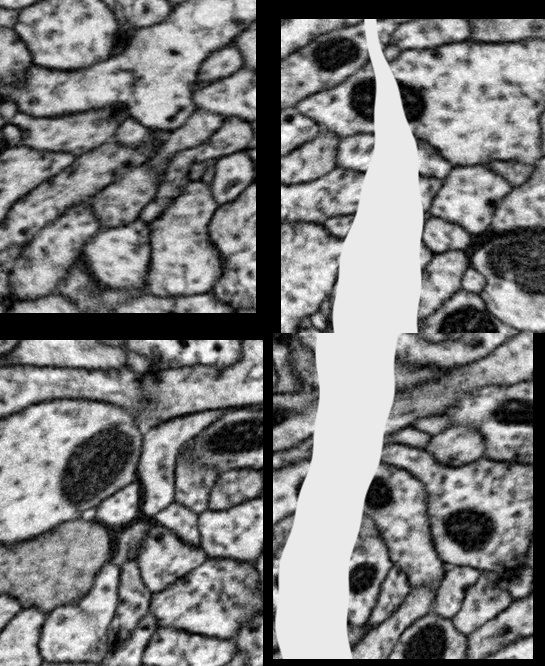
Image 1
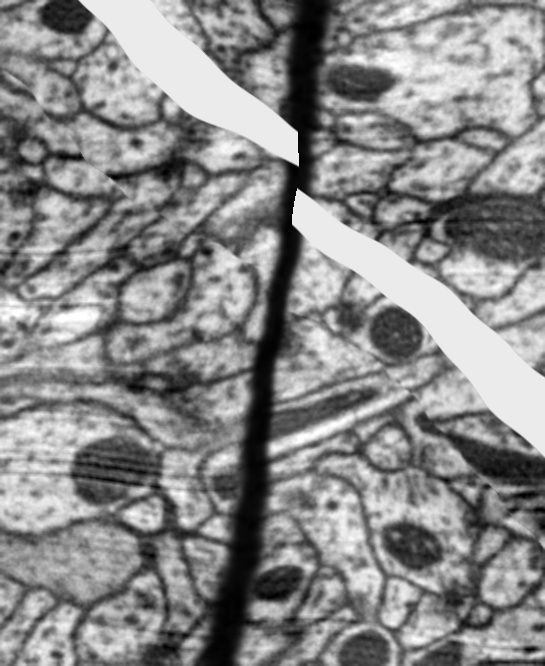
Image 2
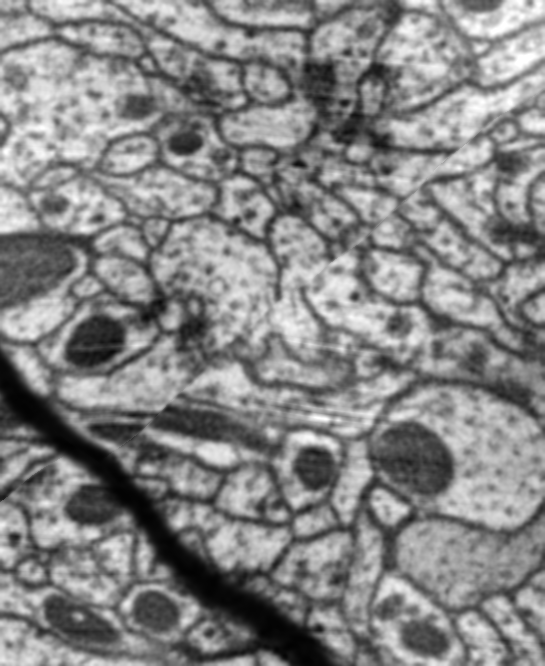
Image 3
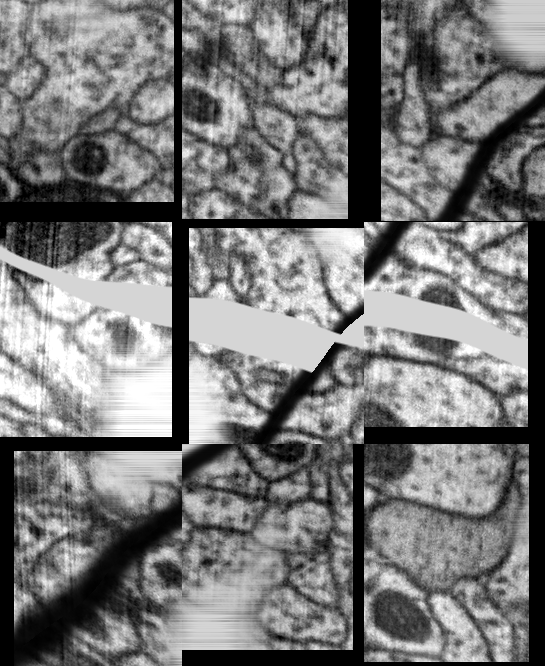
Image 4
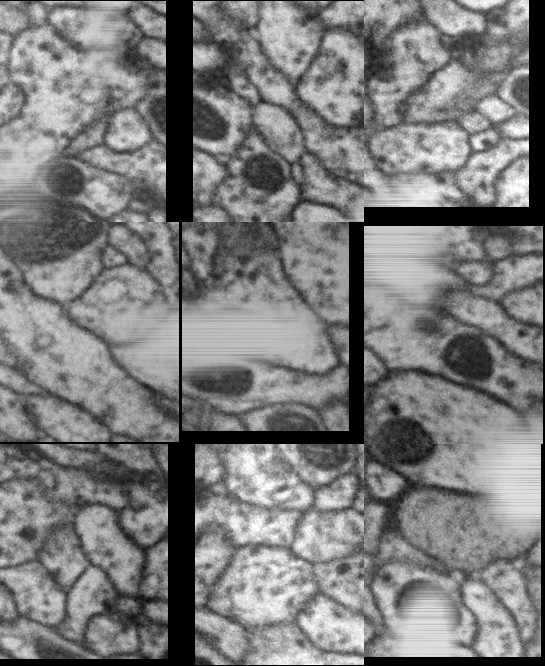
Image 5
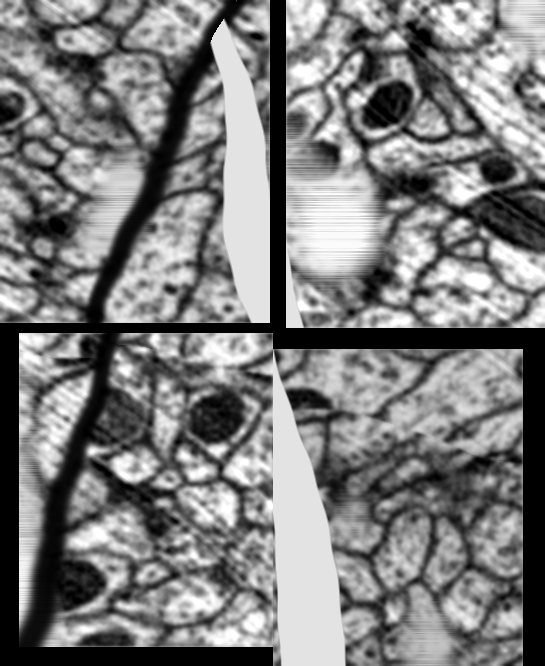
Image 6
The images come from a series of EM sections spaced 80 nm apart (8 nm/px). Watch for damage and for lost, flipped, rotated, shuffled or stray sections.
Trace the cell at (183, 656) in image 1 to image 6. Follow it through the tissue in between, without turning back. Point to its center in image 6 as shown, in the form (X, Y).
(187, 599)

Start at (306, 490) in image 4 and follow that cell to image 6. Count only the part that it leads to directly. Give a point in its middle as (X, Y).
(196, 468)

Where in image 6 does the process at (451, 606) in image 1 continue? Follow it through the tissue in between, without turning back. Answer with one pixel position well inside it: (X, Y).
(448, 556)

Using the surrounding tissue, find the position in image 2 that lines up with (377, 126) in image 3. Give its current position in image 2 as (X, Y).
(169, 147)

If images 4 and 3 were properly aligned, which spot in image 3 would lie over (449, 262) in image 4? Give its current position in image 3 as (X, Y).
(484, 314)

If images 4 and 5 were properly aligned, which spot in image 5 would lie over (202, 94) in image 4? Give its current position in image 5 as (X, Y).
(211, 112)

